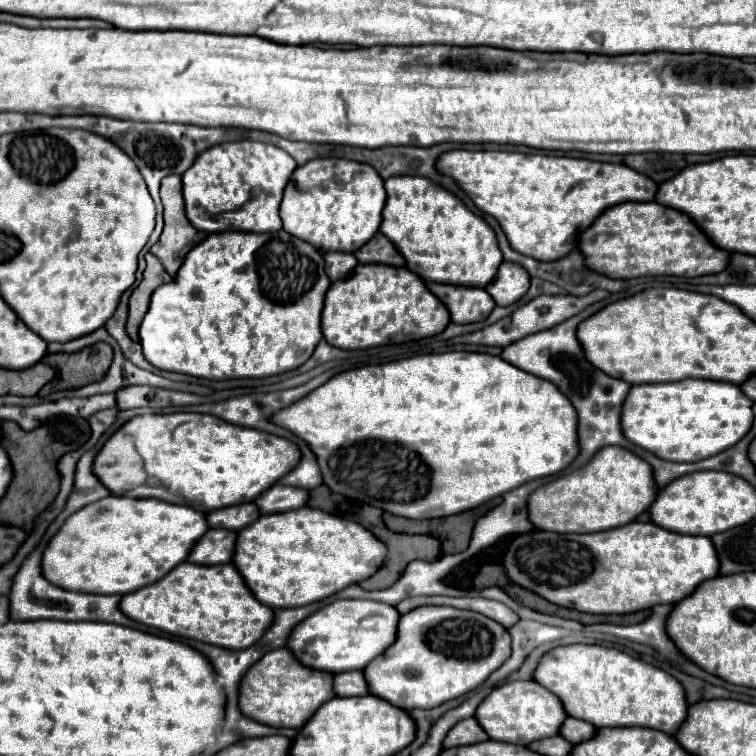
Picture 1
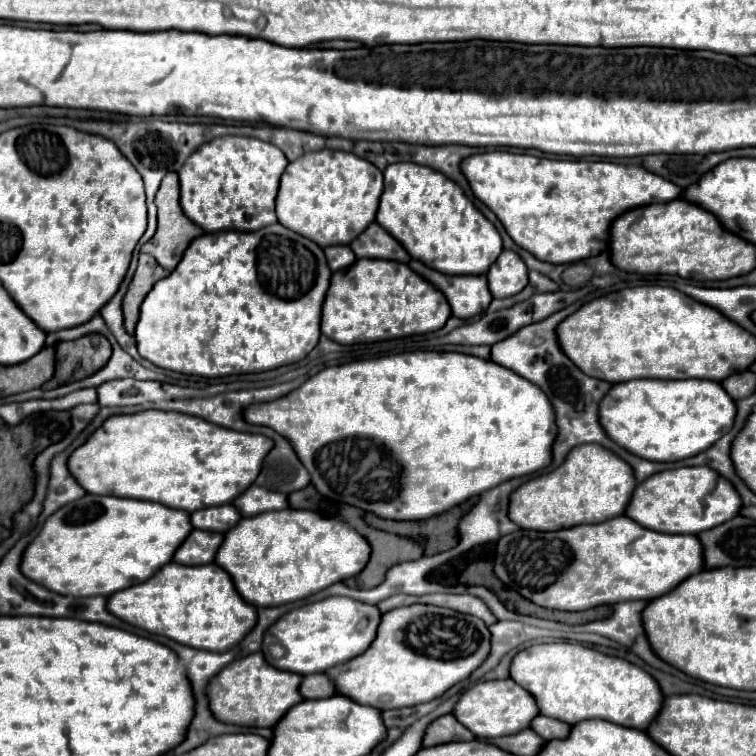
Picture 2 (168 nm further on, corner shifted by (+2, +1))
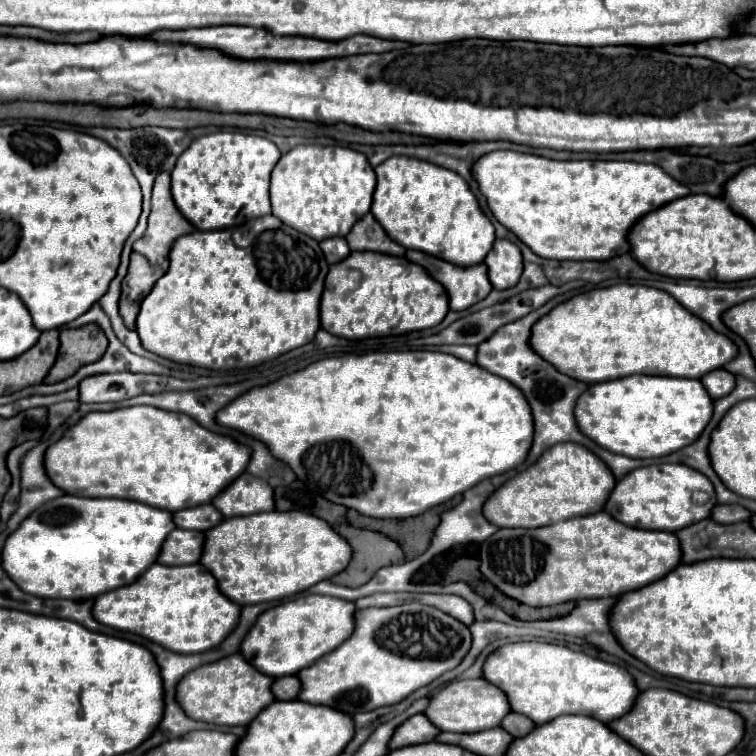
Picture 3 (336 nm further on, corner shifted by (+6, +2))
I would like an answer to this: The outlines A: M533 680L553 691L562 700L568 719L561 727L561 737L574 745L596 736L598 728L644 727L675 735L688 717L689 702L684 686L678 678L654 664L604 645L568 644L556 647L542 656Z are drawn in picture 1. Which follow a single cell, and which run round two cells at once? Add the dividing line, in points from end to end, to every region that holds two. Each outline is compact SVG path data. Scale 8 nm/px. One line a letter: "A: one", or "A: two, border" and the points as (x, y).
A: two, border (568, 716), (574, 716), (587, 721), (597, 728)

